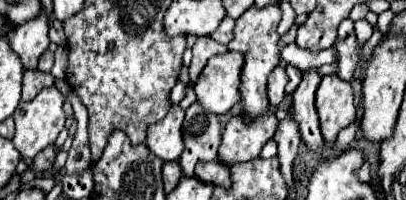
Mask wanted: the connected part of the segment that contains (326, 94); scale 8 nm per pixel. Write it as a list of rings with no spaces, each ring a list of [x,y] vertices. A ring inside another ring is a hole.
[[[325,75],[317,87],[317,111],[325,141],[335,141],[337,133],[357,115],[351,85],[337,75]]]

